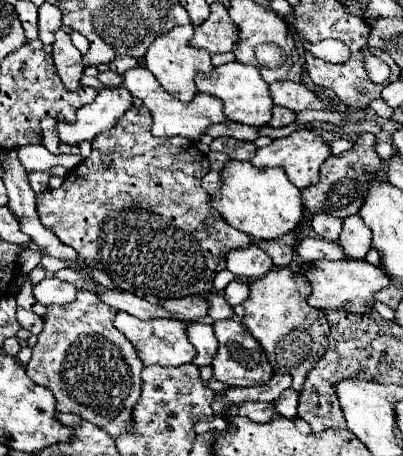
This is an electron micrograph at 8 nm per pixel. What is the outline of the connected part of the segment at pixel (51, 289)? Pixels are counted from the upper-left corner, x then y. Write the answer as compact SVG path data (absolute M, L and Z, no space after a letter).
M47 277L33 287L33 297L41 305L71 303L75 299L75 293L77 293L77 287L73 287L71 283L63 283L59 279L47 279Z

